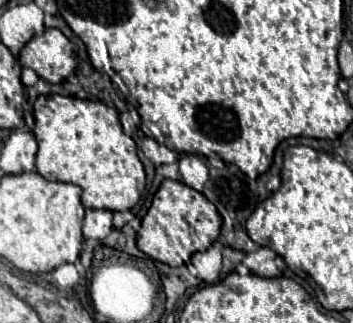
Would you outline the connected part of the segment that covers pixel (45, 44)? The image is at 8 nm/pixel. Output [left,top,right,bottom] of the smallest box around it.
[20,29,78,83]

